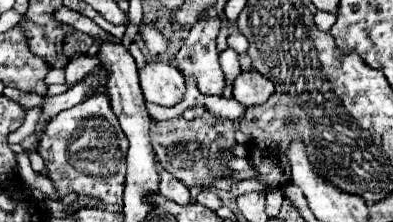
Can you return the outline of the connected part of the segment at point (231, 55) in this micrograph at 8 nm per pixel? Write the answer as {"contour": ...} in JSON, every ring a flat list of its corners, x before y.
{"contour":[[228,47,219,56,219,61,226,79,226,87,222,96,226,99,233,97,232,85,234,79,241,73,238,55,238,52]]}

